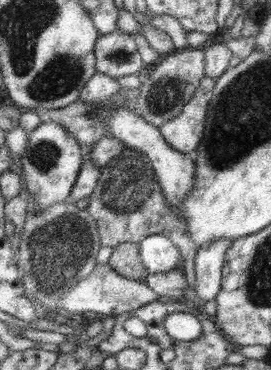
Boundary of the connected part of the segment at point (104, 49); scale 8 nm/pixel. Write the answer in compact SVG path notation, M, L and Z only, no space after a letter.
M119 30L98 35L94 45L94 65L97 72L114 79L137 74L144 67L133 36Z

